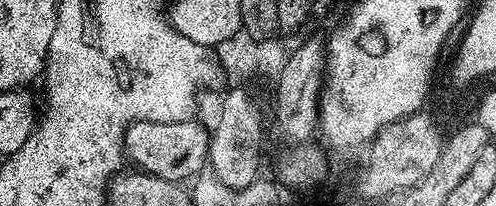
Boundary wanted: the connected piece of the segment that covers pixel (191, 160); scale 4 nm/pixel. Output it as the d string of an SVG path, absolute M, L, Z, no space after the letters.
M197 120L184 122L132 122L125 129L123 154L134 162L138 171L159 176L163 180L184 183L185 178L192 179L202 173L209 159L208 129L197 123Z

